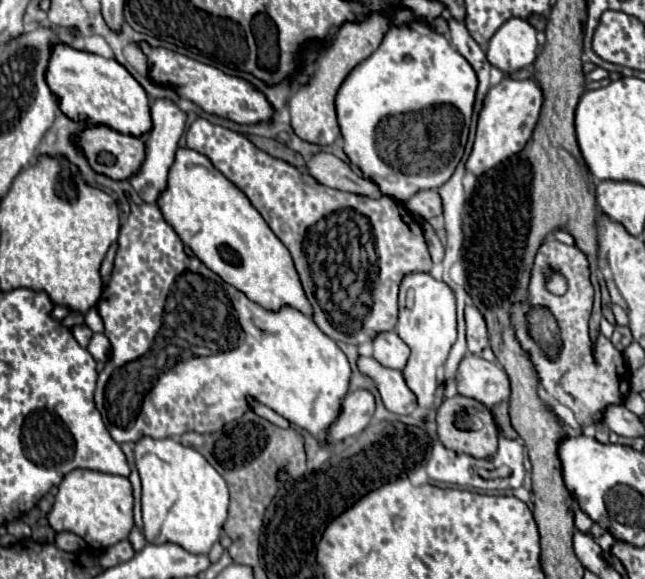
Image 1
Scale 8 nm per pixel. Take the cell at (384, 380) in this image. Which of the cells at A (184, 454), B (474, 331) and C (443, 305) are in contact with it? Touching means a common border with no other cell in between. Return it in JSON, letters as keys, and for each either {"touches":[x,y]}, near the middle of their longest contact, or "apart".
{"A":"apart","B":"apart","C":{"touches":[410,389]}}

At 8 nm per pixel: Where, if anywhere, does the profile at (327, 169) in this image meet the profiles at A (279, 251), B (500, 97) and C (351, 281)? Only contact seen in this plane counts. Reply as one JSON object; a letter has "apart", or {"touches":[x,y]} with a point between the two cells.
{"A":"apart","B":"apart","C":{"touches":[339,188]}}

